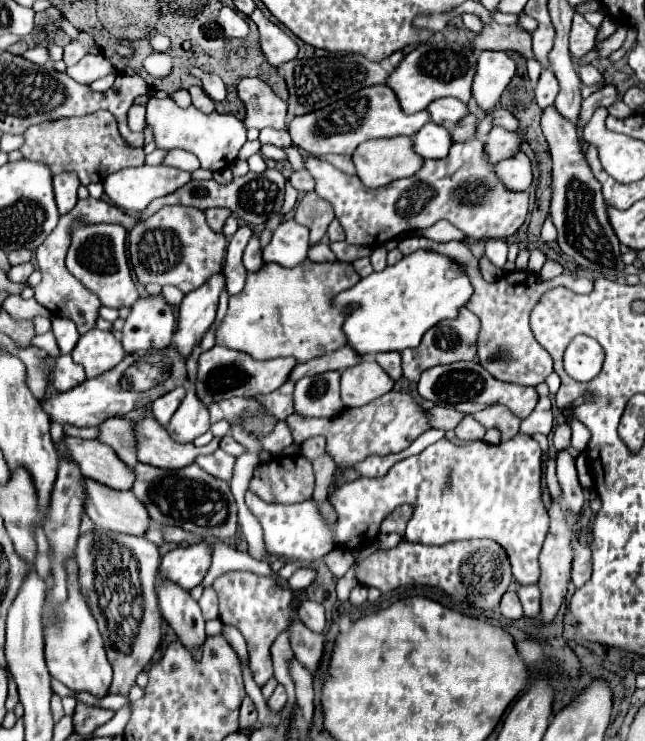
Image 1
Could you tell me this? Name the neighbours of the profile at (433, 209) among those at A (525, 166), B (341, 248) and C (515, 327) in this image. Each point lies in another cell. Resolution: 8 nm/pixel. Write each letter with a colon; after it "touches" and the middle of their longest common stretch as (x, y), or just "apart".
A: touches (503, 182)
B: touches (358, 245)
C: touches (405, 234)

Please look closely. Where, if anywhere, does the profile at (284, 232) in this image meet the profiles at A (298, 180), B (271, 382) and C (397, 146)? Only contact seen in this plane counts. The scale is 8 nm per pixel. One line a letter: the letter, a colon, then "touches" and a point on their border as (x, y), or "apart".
A: apart
B: apart
C: apart

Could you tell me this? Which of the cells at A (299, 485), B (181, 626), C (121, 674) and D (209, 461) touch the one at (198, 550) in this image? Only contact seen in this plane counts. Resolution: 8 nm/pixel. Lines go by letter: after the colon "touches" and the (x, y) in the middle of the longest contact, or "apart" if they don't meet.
A: apart
B: touches (175, 582)
C: touches (158, 570)
D: apart

